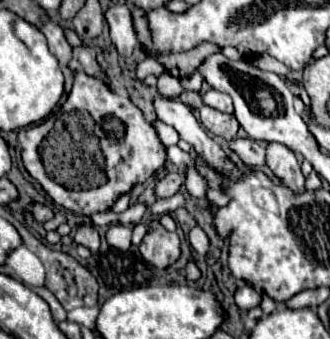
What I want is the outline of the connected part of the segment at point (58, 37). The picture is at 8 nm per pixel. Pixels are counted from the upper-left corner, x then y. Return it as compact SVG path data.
M46 20L46 22L42 22L42 24L38 26L38 30L46 36L50 52L58 58L58 62L60 62L62 66L66 66L68 60L70 60L70 56L72 56L72 46L66 42L62 28L60 28L58 24Z

